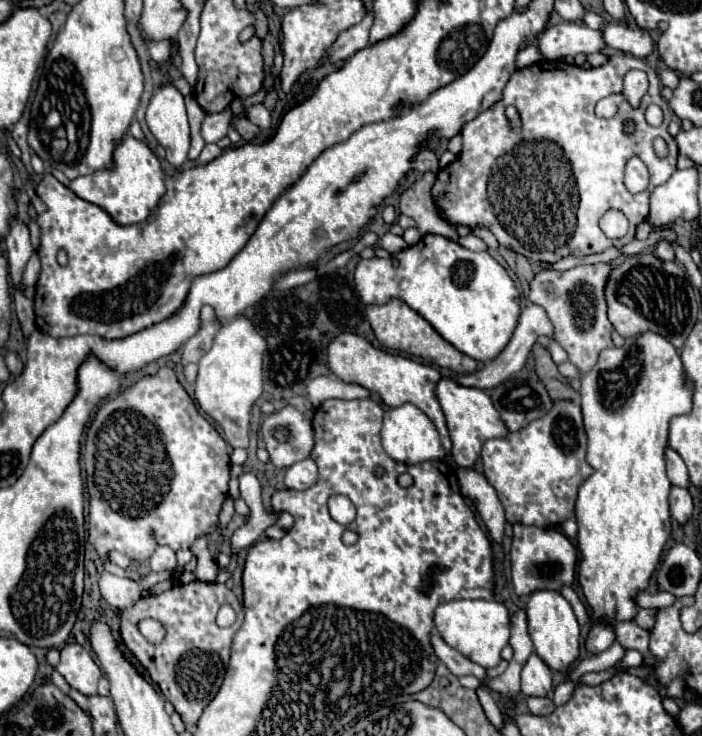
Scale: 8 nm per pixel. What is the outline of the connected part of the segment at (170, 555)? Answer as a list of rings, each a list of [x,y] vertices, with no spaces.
[[[159,546],[159,548],[153,552],[153,556],[151,556],[149,564],[151,564],[151,570],[153,570],[153,572],[173,570],[173,568],[177,566],[175,552],[173,552],[171,548],[167,548],[167,546]]]

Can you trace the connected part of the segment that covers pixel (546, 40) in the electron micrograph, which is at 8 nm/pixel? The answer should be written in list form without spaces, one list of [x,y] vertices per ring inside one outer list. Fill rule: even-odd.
[[[561,22],[545,28],[537,36],[537,48],[543,60],[559,60],[579,52],[593,54],[605,48],[599,30],[587,28],[583,22]]]

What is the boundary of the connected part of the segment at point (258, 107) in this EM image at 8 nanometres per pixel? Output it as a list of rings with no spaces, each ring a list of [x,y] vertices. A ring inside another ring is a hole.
[[[255,104],[255,106],[249,106],[249,108],[245,108],[245,110],[247,110],[247,118],[249,118],[253,124],[257,124],[257,126],[263,128],[263,130],[271,128],[271,114],[269,114],[269,110],[267,110],[263,104]]]

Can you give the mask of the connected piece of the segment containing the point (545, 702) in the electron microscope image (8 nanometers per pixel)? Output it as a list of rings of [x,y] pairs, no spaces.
[[[527,698],[527,708],[535,716],[549,716],[555,710],[555,704],[549,698]]]

